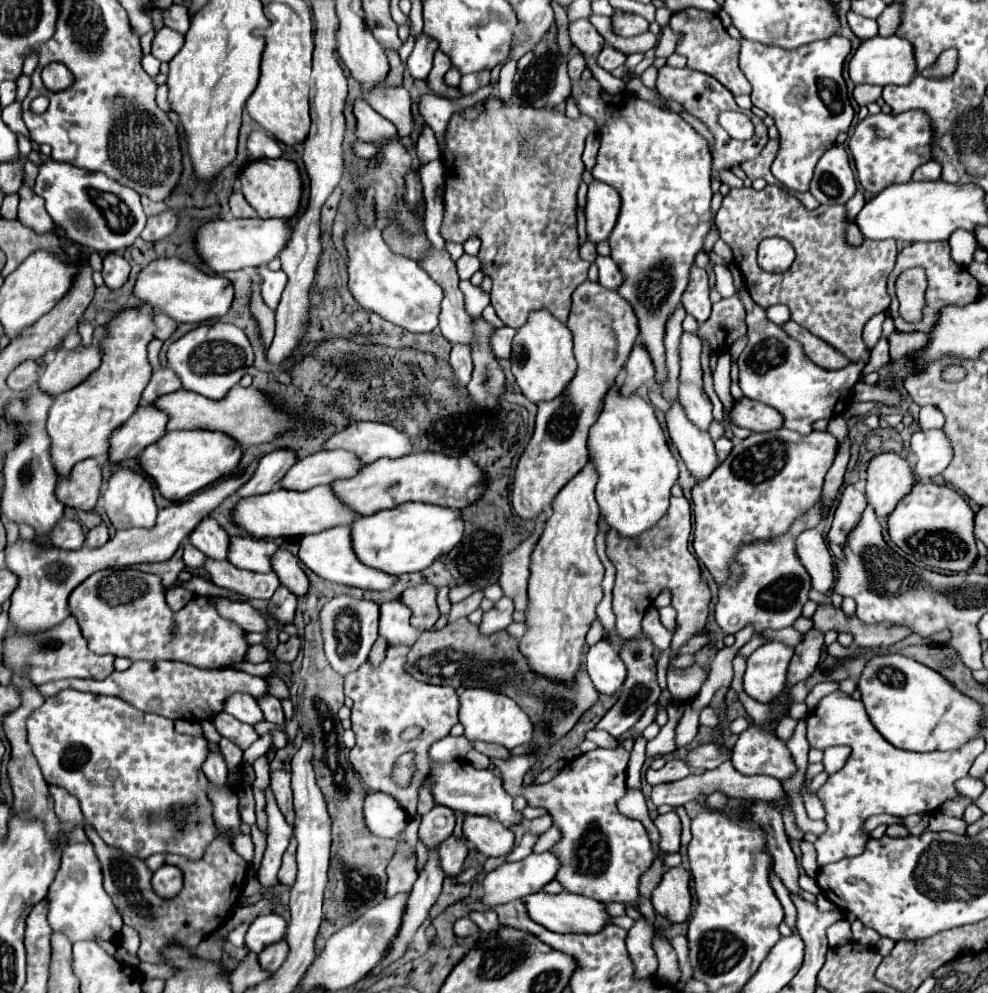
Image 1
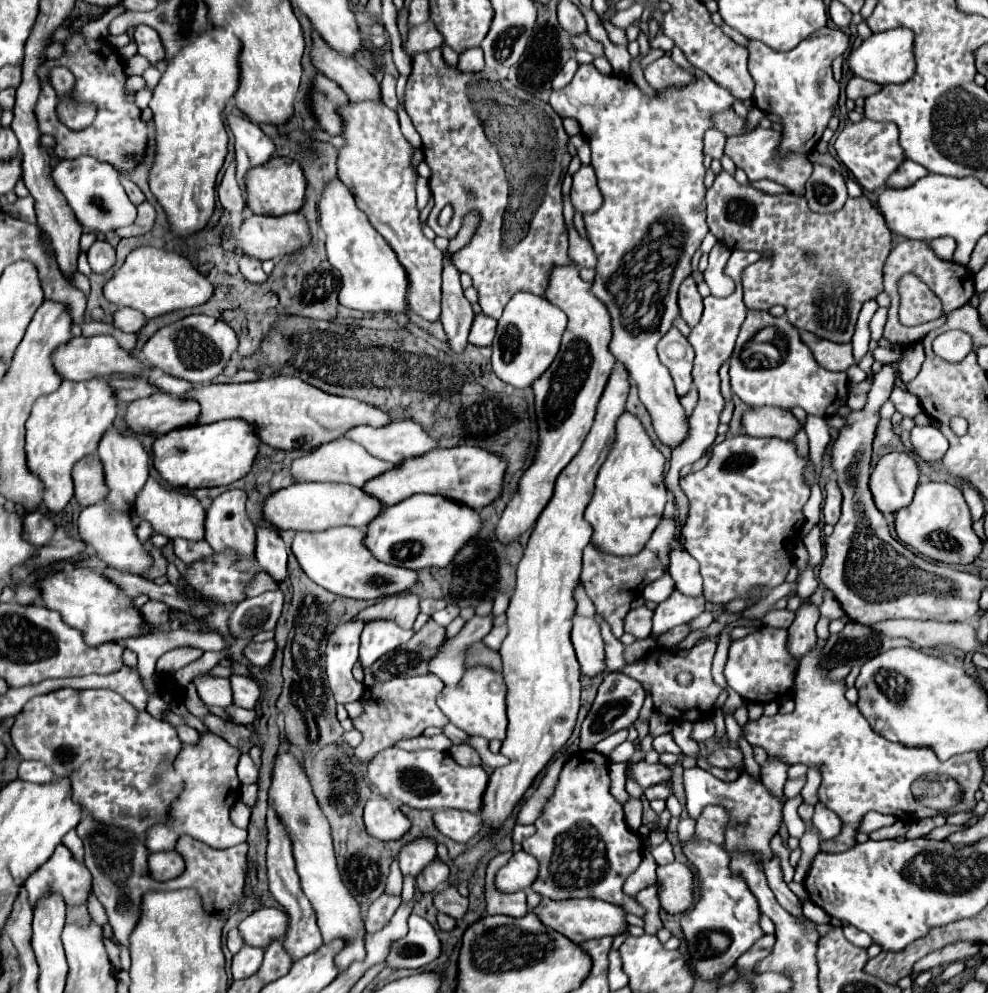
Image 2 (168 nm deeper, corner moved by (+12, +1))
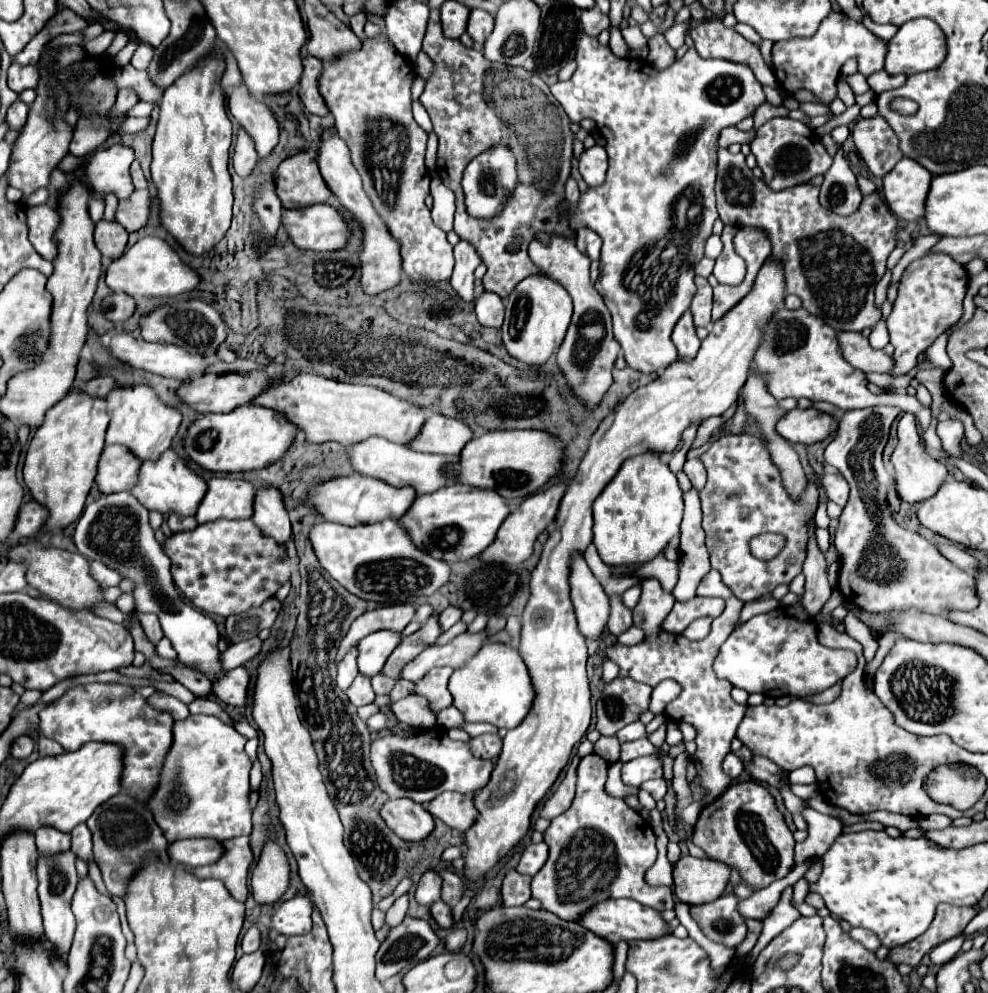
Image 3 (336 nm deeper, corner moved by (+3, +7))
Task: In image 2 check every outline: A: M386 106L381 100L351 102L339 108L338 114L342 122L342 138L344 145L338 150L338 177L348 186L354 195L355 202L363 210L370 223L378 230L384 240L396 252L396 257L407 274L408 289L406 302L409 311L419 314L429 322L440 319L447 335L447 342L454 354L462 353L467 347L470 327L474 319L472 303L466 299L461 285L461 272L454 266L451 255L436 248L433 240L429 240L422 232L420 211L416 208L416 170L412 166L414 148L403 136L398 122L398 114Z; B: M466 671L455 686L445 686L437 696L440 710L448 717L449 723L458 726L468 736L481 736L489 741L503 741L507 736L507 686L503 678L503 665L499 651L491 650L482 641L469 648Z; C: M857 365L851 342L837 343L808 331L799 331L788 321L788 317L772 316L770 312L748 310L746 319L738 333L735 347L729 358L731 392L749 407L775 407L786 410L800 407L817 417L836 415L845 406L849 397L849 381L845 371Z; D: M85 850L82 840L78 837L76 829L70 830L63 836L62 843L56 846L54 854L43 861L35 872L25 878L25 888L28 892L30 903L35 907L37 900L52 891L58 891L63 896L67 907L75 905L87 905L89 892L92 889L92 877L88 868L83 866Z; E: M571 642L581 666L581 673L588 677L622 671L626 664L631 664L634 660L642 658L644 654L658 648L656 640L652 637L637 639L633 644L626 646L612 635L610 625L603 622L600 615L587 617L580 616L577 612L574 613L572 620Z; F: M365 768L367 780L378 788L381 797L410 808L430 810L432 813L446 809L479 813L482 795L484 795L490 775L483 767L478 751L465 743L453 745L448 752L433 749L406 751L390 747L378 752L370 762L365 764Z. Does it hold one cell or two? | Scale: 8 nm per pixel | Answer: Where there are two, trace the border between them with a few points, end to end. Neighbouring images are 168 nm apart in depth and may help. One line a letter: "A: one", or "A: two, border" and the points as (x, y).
A: two, border (445, 255), (442, 259), (442, 273), (440, 276), (439, 318)
B: two, border (467, 667), (470, 664), (480, 663), (500, 672)
C: two, border (800, 331), (801, 339), (808, 346), (817, 363), (827, 369), (844, 372)
D: two, border (63, 842), (71, 855), (82, 863)
E: two, border (595, 615), (594, 619), (599, 626), (600, 635), (603, 640), (605, 672)
F: two, border (449, 752), (461, 765), (481, 765)

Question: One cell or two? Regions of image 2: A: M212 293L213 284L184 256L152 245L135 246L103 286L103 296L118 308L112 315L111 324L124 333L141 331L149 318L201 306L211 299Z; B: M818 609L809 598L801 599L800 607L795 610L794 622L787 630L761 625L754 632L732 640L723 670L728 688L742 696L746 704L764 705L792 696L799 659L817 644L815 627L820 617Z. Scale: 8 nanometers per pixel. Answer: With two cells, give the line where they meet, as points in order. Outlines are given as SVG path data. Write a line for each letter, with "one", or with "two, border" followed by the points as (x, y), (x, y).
A: two, border (118, 308), (120, 306), (133, 307), (146, 319)
B: two, border (788, 629), (786, 646), (798, 659)

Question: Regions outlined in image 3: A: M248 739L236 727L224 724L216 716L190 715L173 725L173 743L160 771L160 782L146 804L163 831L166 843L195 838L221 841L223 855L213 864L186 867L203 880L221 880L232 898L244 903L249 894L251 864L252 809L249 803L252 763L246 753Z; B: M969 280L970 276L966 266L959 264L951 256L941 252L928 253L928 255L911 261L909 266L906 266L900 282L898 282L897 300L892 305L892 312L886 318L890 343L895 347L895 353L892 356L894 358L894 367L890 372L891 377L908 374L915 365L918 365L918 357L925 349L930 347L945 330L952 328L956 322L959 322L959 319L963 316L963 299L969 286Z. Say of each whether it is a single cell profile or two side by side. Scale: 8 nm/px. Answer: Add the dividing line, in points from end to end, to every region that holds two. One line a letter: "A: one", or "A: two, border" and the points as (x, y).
A: two, border (249, 836), (239, 835), (221, 841)
B: one

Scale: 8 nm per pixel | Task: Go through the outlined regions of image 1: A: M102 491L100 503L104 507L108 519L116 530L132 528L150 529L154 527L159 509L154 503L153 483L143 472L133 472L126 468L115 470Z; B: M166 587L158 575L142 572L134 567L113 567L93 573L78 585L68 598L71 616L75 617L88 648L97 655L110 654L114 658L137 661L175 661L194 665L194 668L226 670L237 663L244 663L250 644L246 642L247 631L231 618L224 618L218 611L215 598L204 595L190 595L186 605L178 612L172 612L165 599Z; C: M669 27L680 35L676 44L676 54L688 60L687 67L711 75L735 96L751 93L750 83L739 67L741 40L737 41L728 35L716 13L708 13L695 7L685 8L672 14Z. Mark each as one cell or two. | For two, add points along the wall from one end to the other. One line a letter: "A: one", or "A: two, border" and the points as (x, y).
A: one
B: one
C: one

